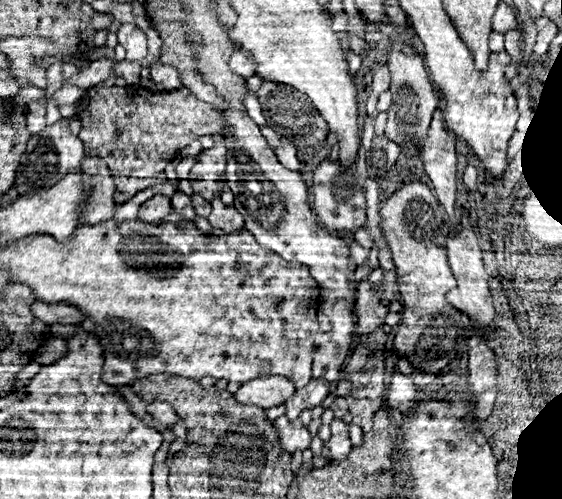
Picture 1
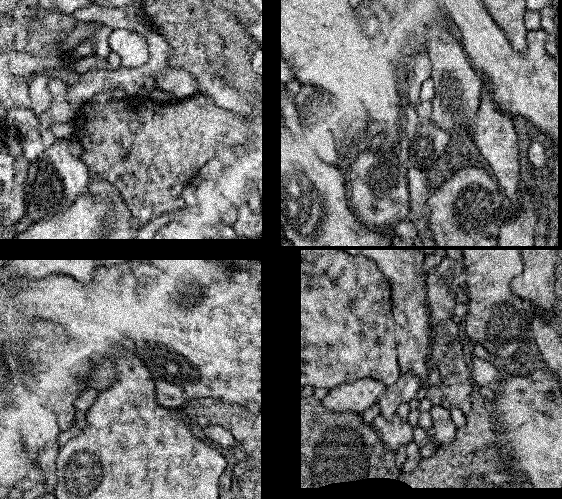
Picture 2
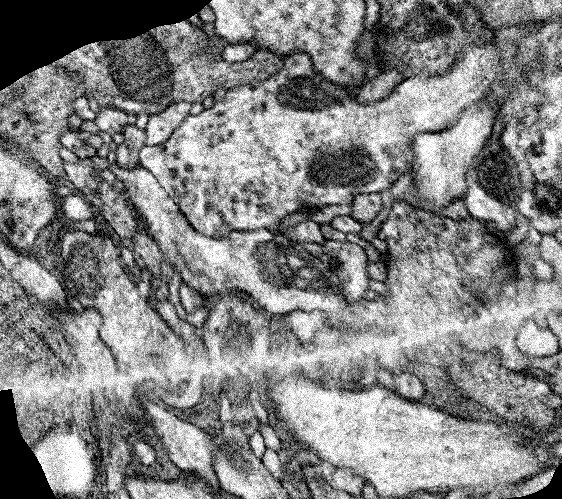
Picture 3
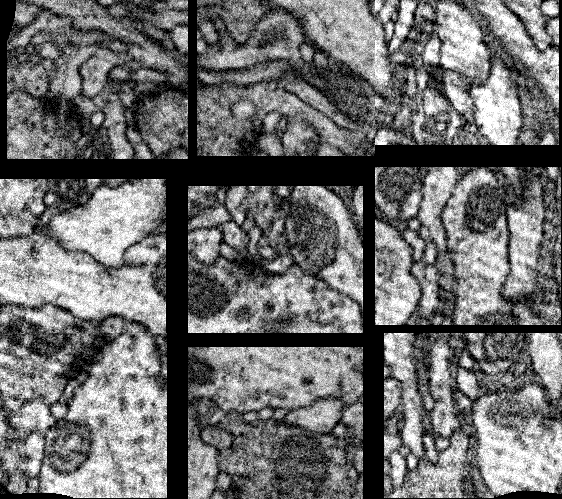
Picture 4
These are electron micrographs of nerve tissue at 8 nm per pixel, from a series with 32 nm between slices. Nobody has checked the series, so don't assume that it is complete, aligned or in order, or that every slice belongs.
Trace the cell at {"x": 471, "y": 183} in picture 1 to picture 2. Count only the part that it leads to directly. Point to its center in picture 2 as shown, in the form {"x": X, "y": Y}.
{"x": 537, "y": 157}

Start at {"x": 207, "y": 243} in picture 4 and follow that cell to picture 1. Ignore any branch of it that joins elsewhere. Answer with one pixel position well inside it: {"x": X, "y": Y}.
{"x": 155, "y": 209}

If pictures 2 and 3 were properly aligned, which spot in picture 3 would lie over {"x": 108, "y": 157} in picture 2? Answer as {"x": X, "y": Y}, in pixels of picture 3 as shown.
{"x": 465, "y": 238}

